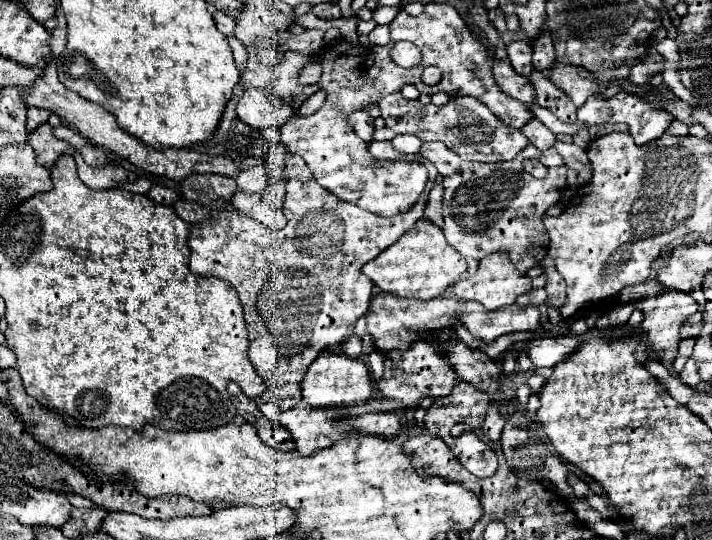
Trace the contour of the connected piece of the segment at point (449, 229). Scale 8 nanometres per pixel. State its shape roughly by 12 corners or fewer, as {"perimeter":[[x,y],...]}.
{"perimeter":[[442,142],[420,154],[444,178],[444,234],[464,258],[510,252],[526,274],[562,178],[522,162],[464,162]]}

